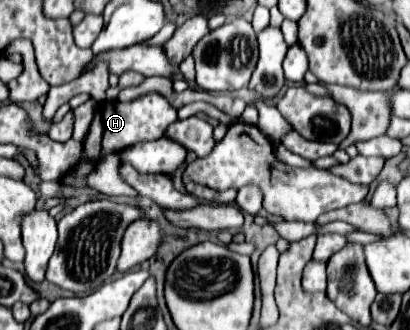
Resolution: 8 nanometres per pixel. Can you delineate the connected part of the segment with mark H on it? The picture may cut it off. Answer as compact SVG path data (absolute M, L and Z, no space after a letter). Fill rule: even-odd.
M150 91L146 95L140 95L134 101L100 101L100 105L94 111L94 119L90 123L88 135L82 141L82 155L78 165L88 163L92 167L96 167L106 155L122 151L130 145L142 143L142 141L156 141L164 135L166 127L170 123L174 123L176 117L176 109L156 91Z

